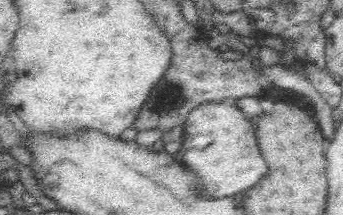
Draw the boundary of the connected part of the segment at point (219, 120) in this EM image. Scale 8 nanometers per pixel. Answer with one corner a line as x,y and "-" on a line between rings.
236,100
205,103
192,109
183,130
183,143
175,152
176,160
199,176
203,196
233,196
248,190
266,174
268,166
255,137
254,121
246,117

